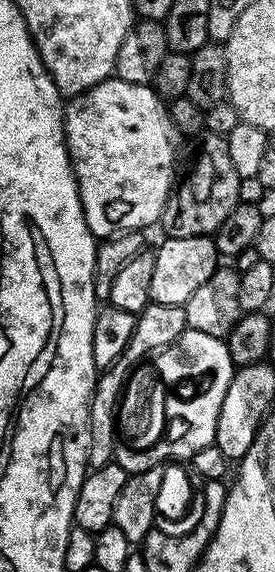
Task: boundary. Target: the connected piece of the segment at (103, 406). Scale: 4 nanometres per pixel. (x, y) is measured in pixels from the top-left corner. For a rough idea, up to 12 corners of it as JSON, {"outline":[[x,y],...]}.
{"outline":[[149,302],[89,406],[88,466],[114,462],[117,408],[135,368],[187,329],[179,305]]}

